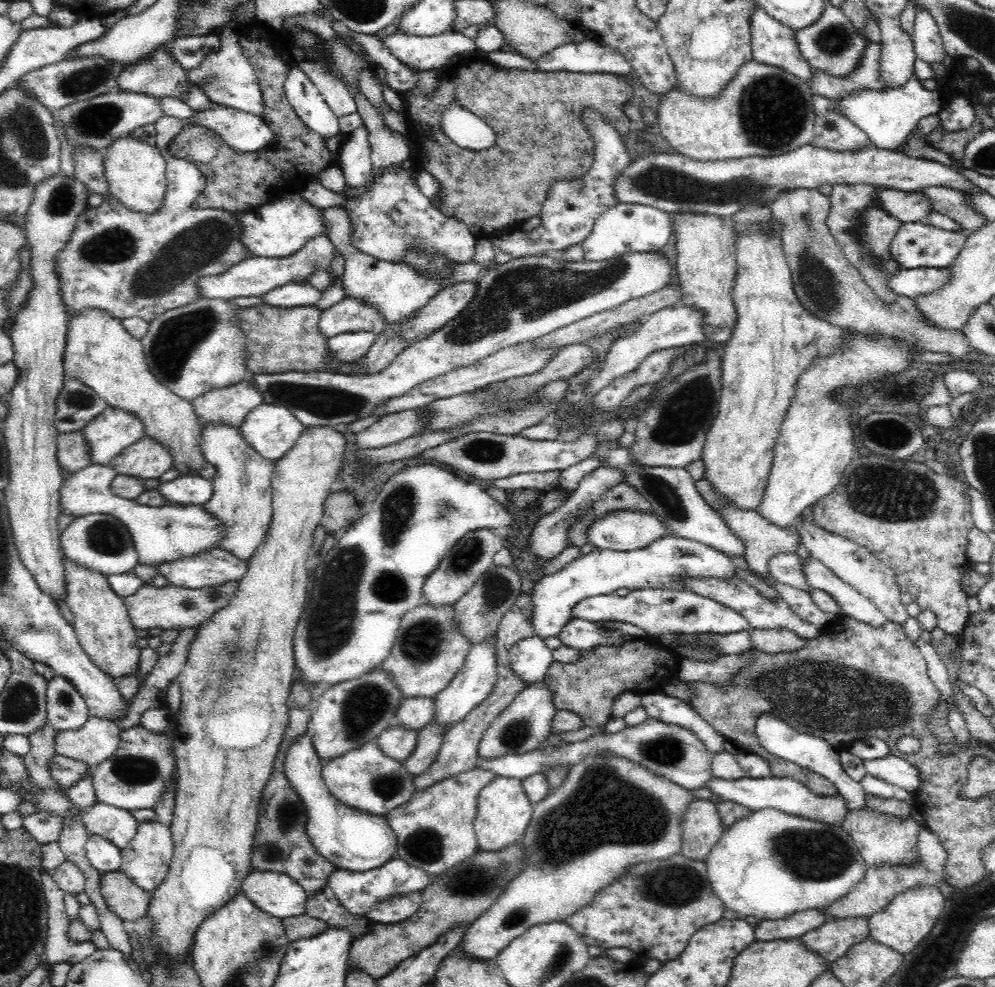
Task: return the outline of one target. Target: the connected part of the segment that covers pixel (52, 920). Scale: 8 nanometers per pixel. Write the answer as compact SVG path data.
M49 871L42 872L41 881L49 915L44 949L45 962L52 965L60 962L69 962L72 965L82 962L100 948L97 948L91 940L77 941L68 937L71 920L66 915L64 892L59 889Z

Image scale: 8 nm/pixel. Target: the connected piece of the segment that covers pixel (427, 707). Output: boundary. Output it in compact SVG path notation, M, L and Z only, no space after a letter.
M436 697L404 698L395 717L399 723L408 730L419 730L428 725L436 714Z

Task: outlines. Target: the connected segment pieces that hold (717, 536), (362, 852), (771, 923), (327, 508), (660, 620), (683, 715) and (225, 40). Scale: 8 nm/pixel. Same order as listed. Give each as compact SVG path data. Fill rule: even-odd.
M602 442L594 454L606 458L605 464L615 466L625 474L625 482L633 486L651 504L654 515L664 523L668 535L686 538L705 544L733 558L745 558L745 546L731 531L727 522L704 500L696 490L695 480L684 469L676 467L640 467L630 463L630 451L616 445L616 442Z
M310 733L296 739L287 750L284 768L307 812L306 832L312 846L336 869L364 872L382 866L395 857L396 835L383 816L376 816L342 804L323 782L323 763L315 751Z
M806 910L790 918L762 920L754 926L754 941L770 942L773 940L796 939L826 922L825 910Z
M349 492L330 493L324 503L324 514L320 525L325 532L333 535L336 530L348 528L360 512L360 503Z
M644 589L630 591L625 596L620 596L616 592L590 596L577 602L570 616L590 622L628 622L638 626L643 637L654 640L664 636L696 636L709 633L726 635L749 630L748 621L740 613L690 590Z
M658 691L641 694L641 704L648 717L661 720L666 725L683 726L694 732L710 752L725 750L725 736L722 736L714 727L710 726L688 704L684 704L676 698L665 696L664 693Z
M236 20L224 25L219 31L222 36L220 50L210 53L197 67L187 69L187 77L191 85L204 84L204 78L213 78L203 86L203 91L212 102L263 118L265 109L263 92L258 77L239 43L242 26Z

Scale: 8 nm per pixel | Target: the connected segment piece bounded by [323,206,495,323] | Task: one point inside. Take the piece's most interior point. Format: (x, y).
(395, 290)

